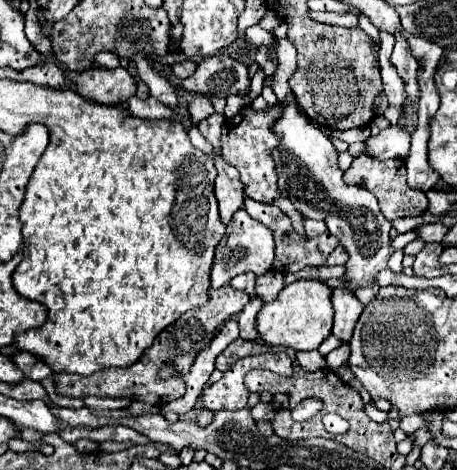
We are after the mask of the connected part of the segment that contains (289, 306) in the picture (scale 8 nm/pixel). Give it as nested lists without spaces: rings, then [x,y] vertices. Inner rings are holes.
[[[299,279],[285,285],[273,303],[267,303],[261,307],[257,315],[259,337],[267,345],[291,347],[295,351],[317,349],[321,341],[331,333],[331,325],[333,325],[331,295],[333,295],[333,289],[317,279]]]

